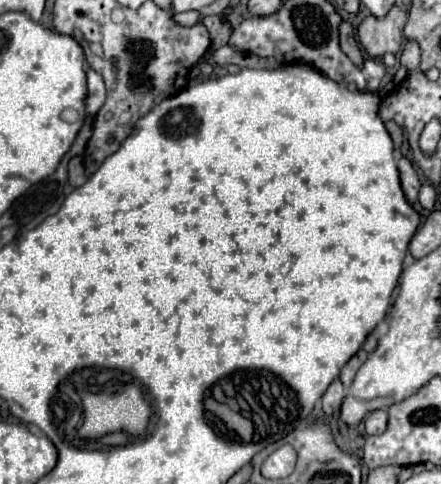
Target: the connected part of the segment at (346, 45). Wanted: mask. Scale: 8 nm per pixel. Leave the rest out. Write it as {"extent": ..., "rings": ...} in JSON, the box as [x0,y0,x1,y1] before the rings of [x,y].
{"extent":[341,22,363,68],"rings":[[[343,22],[341,26],[341,50],[355,62],[355,66],[363,68],[363,54],[361,54],[361,48],[355,40],[355,32],[349,22]]]}

